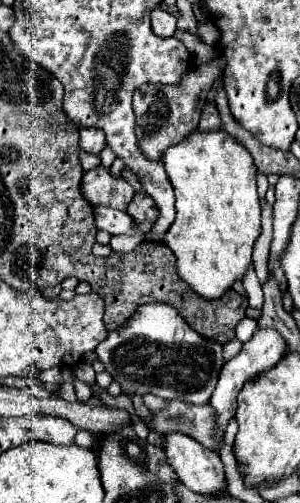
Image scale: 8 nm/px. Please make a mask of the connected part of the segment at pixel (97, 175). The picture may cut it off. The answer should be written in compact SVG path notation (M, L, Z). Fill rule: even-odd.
M103 164L83 174L81 188L83 188L83 196L87 196L87 200L93 206L103 204L103 206L111 206L123 212L127 210L135 194L135 190L125 182L123 176L113 178L111 170L105 168Z

